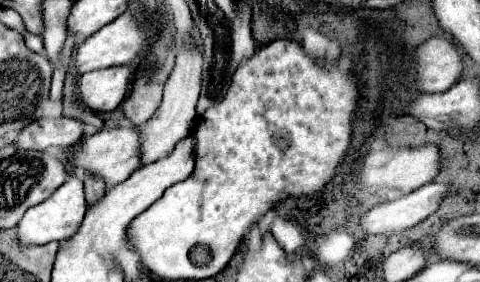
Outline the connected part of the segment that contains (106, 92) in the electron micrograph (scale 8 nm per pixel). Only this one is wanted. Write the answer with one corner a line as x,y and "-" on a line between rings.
130,65
84,73
76,81
78,101
86,109
96,113
114,111
126,97
130,77
132,77

